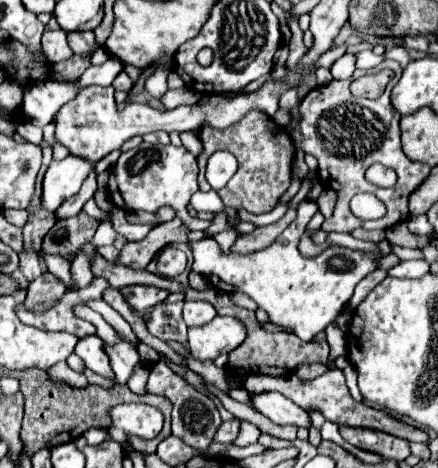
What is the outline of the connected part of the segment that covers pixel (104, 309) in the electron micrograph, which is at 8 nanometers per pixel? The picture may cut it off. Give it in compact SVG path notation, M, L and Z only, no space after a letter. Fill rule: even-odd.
M91 300L87 306L91 306L95 312L99 312L117 332L121 332L121 334L125 334L129 340L137 340L137 336L133 334L133 330L131 330L131 326L123 320L123 316L119 316L105 300Z

